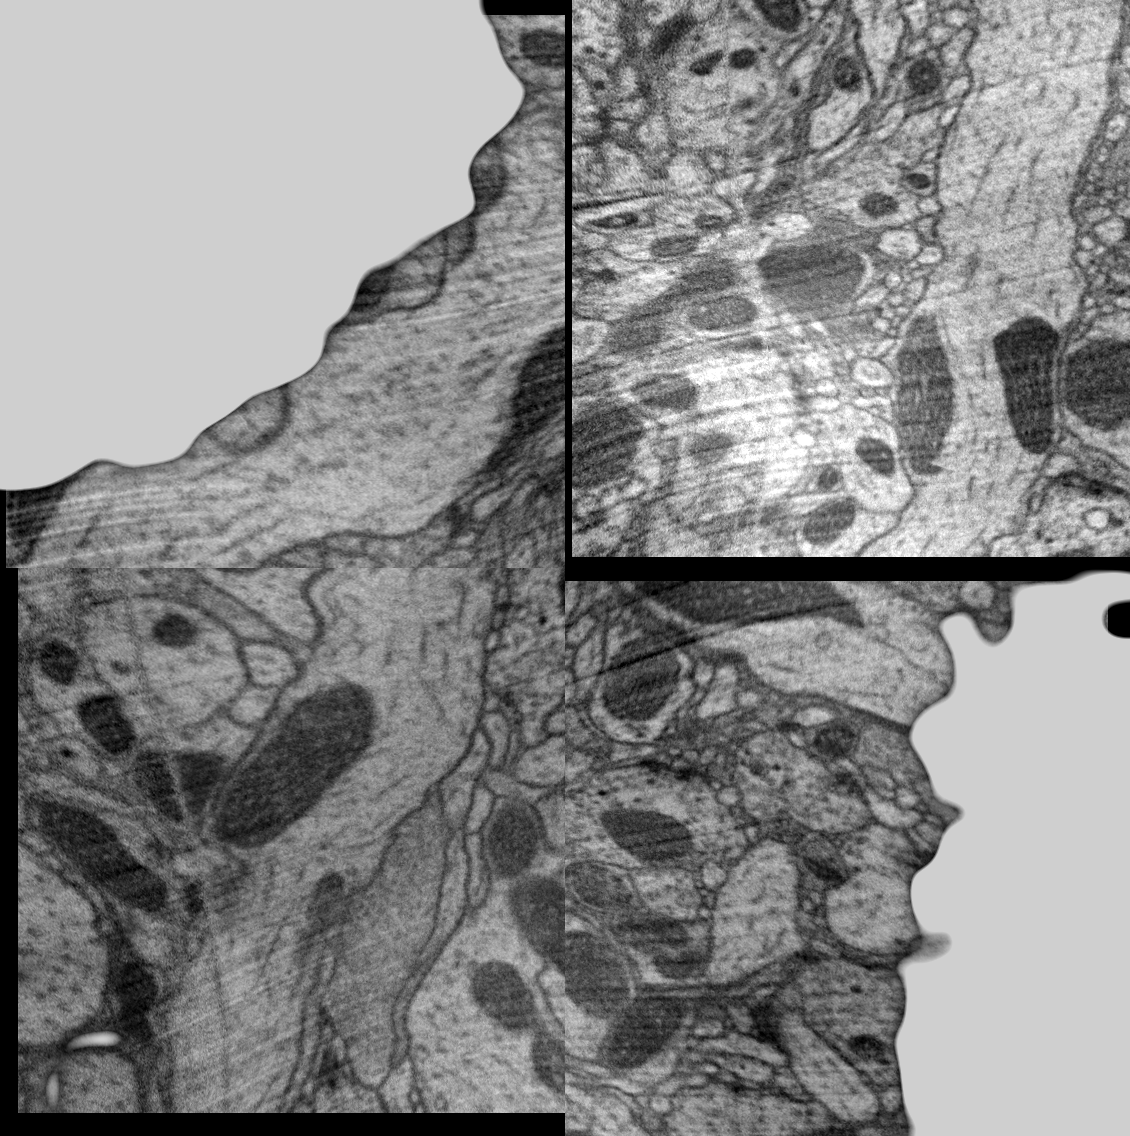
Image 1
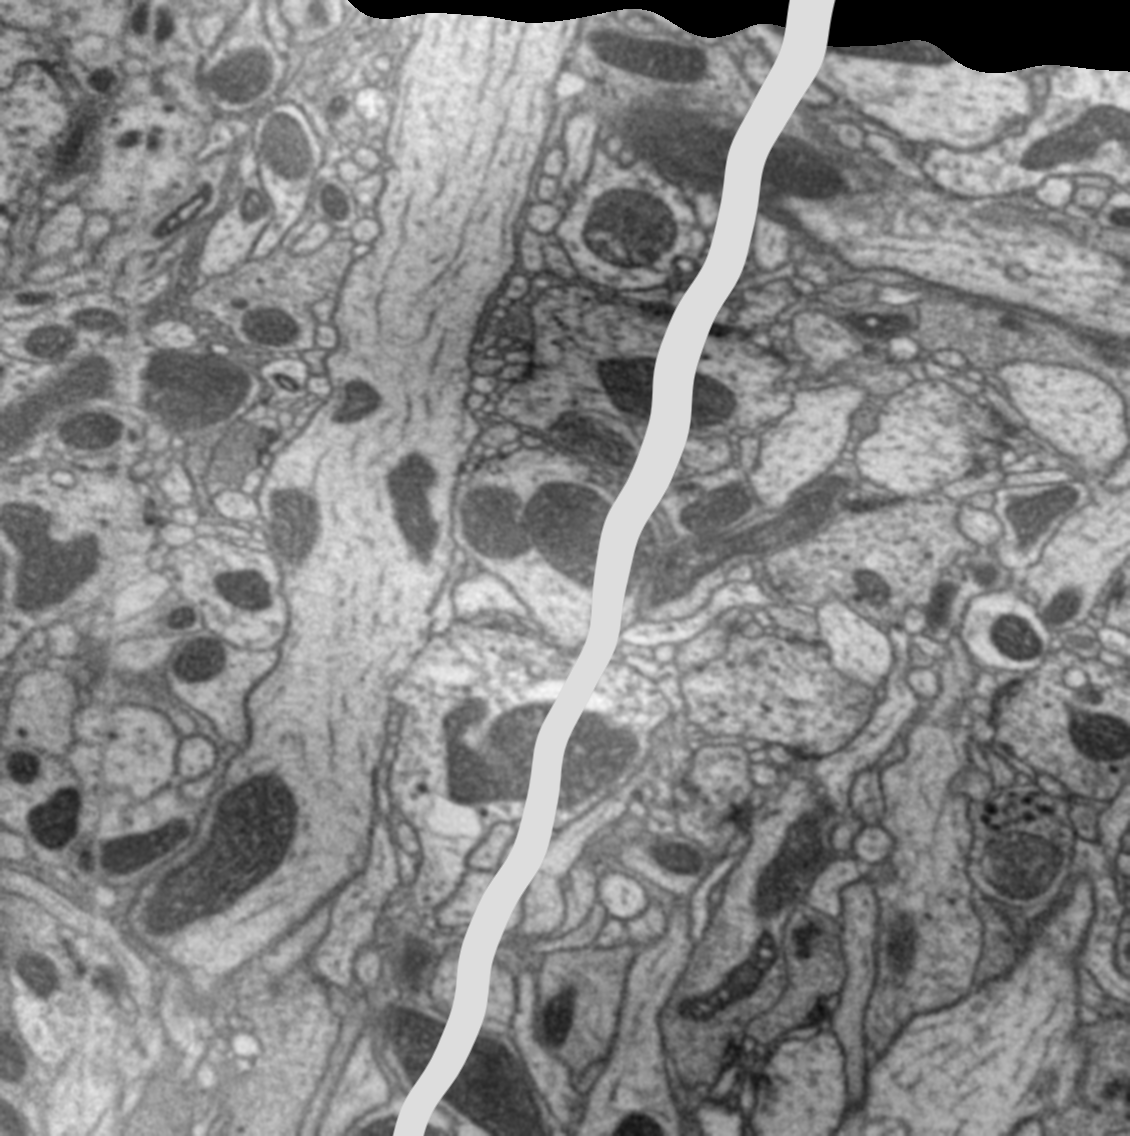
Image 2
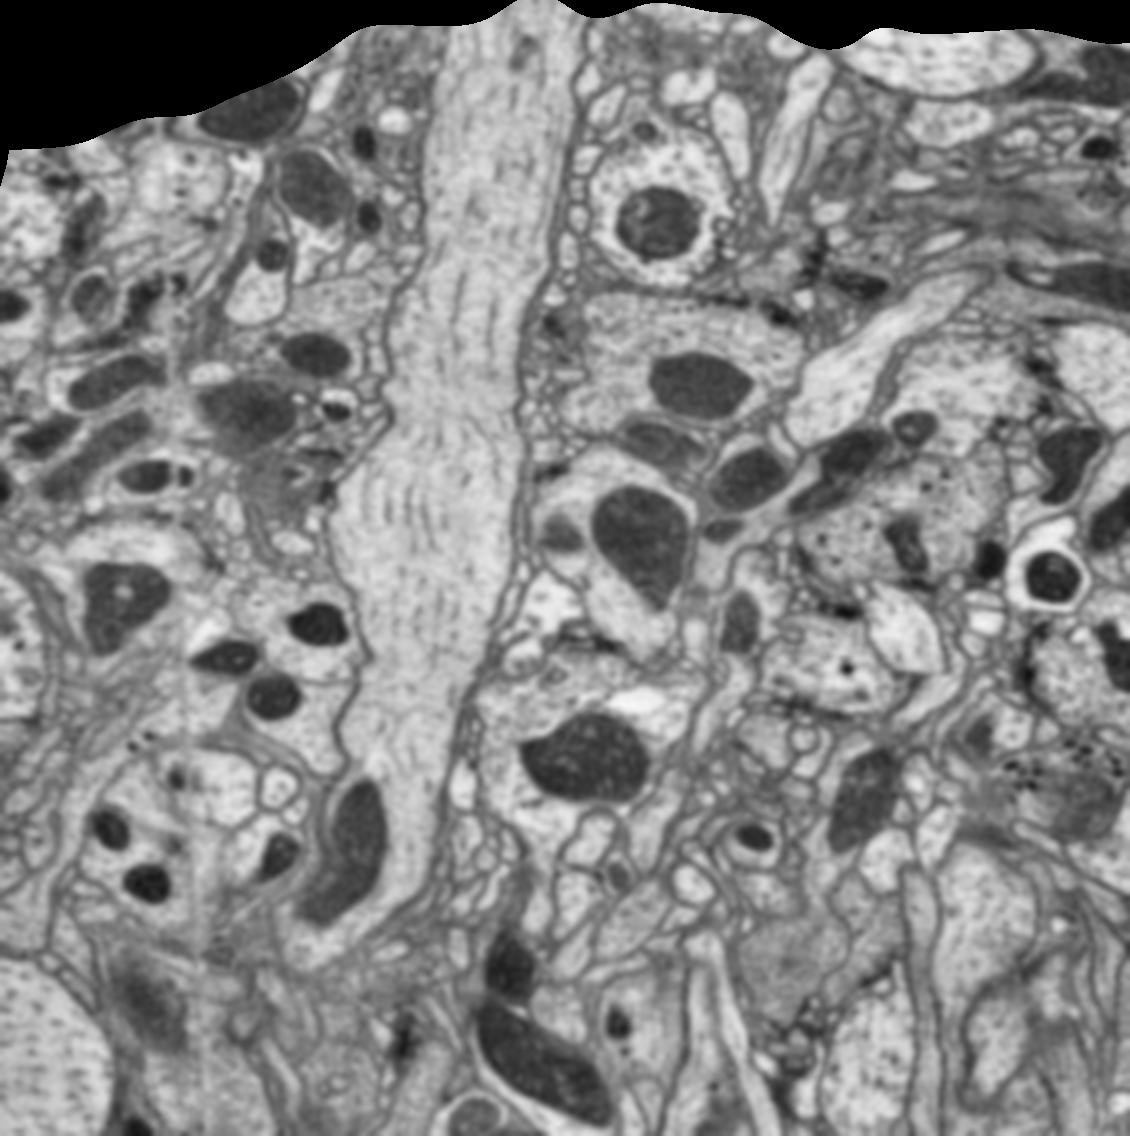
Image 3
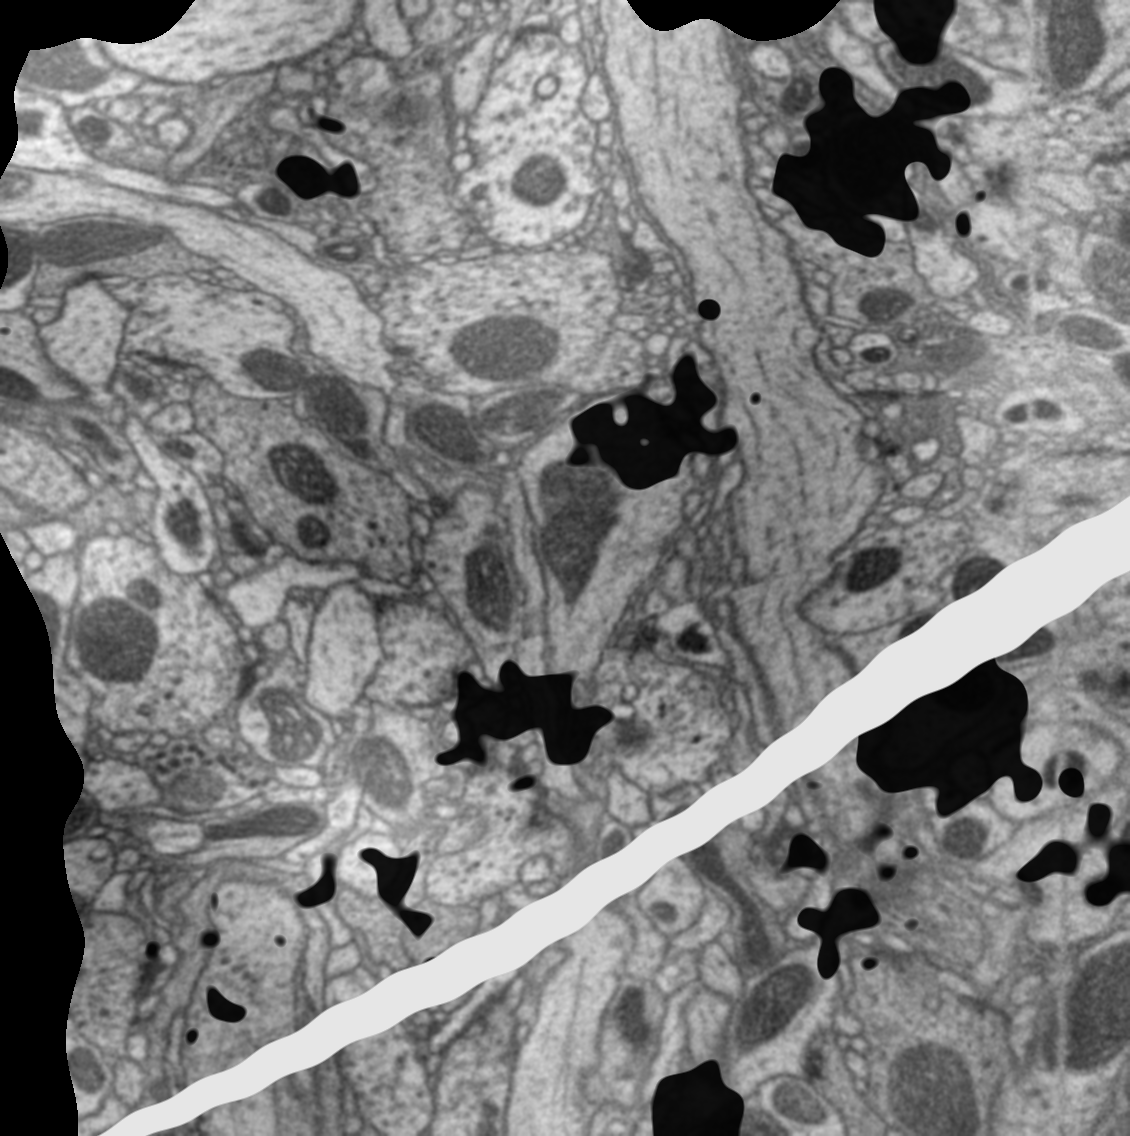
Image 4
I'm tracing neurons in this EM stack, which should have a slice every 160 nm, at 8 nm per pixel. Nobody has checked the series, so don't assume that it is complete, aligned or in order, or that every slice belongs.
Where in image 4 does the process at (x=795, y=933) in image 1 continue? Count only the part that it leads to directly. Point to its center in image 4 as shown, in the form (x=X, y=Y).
(x=347, y=335)

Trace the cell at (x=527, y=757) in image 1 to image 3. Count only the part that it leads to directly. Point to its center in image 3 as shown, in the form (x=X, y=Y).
(x=576, y=894)

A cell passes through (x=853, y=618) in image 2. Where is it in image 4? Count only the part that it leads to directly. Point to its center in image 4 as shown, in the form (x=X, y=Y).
(x=347, y=640)

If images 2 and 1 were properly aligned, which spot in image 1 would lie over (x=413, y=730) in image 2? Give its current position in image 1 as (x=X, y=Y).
(x=515, y=604)

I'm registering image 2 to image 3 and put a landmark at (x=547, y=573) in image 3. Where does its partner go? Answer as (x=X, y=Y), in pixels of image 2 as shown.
(x=480, y=566)

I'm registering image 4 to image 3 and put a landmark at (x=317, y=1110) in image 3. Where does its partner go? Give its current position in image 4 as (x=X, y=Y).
(x=946, y=1111)

